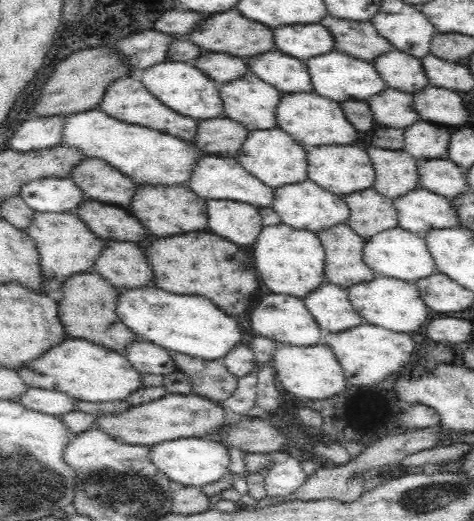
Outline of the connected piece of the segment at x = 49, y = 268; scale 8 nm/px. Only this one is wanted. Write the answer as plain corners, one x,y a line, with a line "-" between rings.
34,212
29,226
24,231
33,239
38,254
38,268
40,268
40,280
42,280
43,293
55,295
61,290
64,280
72,274
92,272
94,260
101,252
104,239
95,236
86,224
81,222
73,212

